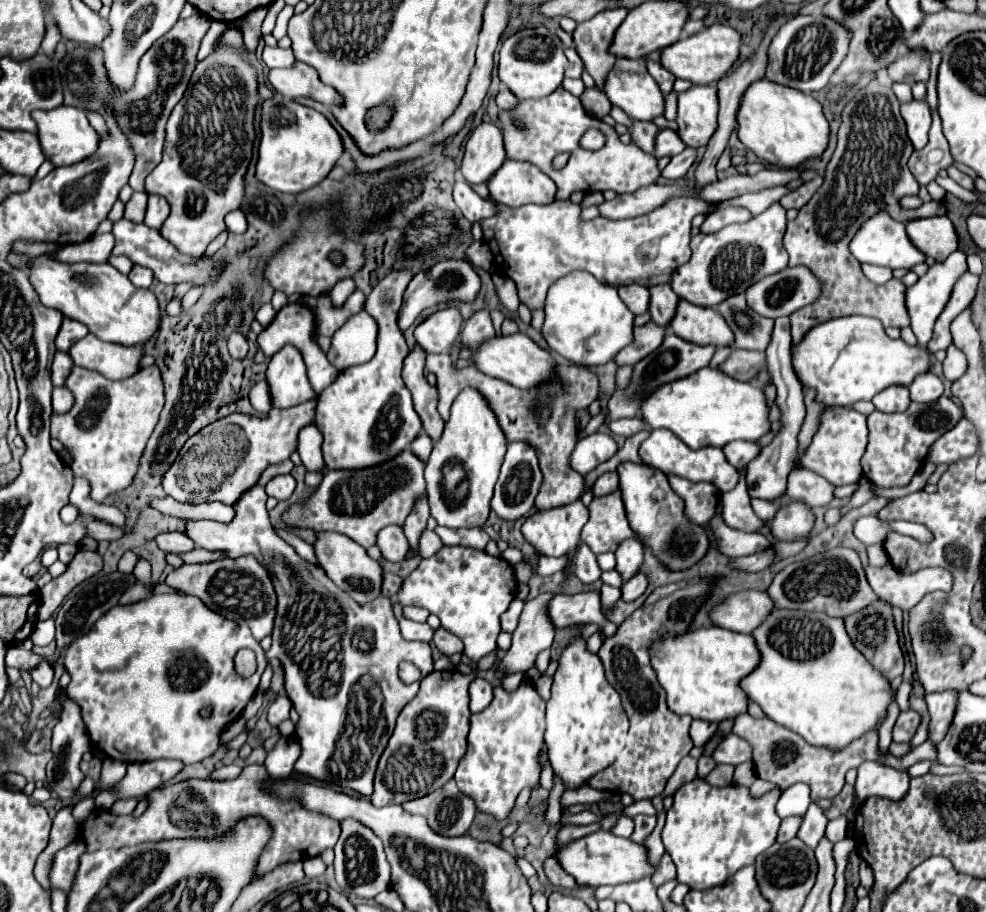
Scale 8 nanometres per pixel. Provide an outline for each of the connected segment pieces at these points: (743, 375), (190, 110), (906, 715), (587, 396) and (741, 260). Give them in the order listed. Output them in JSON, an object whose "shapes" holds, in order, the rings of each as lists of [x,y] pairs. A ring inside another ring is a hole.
{"shapes":[[[[733,350],[731,356],[719,366],[719,370],[735,380],[751,382],[759,372],[765,370],[765,356],[763,352],[753,350]]],[[[229,30],[223,36],[221,50],[209,54],[197,64],[183,100],[173,108],[167,122],[167,138],[161,164],[147,176],[145,188],[149,194],[163,194],[171,206],[169,218],[161,226],[161,236],[167,238],[179,252],[203,256],[207,244],[225,230],[223,216],[237,210],[243,200],[243,172],[249,166],[255,142],[253,110],[259,104],[255,68],[247,62],[243,38],[239,30]]],[[[915,710],[901,712],[895,722],[895,728],[893,728],[893,740],[895,742],[911,742],[911,738],[915,736],[915,732],[919,728],[919,722],[921,722],[919,712],[915,712]]],[[[447,354],[427,356],[427,370],[437,376],[437,392],[439,392],[437,410],[445,422],[449,420],[451,404],[459,396],[459,392],[463,392],[465,388],[475,388],[487,400],[489,408],[495,412],[495,418],[499,420],[499,426],[507,442],[531,444],[537,458],[541,460],[541,472],[543,472],[543,484],[535,498],[537,510],[551,510],[557,506],[565,506],[581,496],[583,476],[569,466],[570,454],[577,443],[575,412],[597,400],[599,394],[597,374],[593,374],[585,366],[557,364],[551,380],[541,382],[537,388],[519,390],[507,384],[505,380],[481,374],[473,366],[457,368]]],[[[781,204],[769,206],[763,214],[747,224],[731,224],[715,234],[697,234],[691,238],[691,260],[675,270],[671,276],[673,292],[697,306],[715,306],[725,296],[745,292],[755,280],[783,270],[783,228],[785,210]]]]}

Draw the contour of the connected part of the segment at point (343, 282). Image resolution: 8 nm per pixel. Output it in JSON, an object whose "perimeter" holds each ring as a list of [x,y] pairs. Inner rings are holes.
{"perimeter":[[[341,278],[337,280],[337,284],[331,290],[331,300],[333,304],[343,304],[347,300],[347,296],[355,290],[355,282],[351,278]]]}

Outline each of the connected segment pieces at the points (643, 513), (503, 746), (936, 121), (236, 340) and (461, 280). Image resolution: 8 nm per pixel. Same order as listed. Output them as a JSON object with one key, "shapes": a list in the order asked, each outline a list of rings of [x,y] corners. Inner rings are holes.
{"shapes":[[[[635,462],[619,464],[617,474],[629,524],[641,536],[643,544],[651,548],[653,554],[673,570],[685,570],[699,562],[709,546],[705,526],[691,524],[683,516],[683,500],[671,490],[667,476],[653,466]]],[[[523,680],[513,692],[507,692],[503,686],[495,686],[493,702],[483,712],[471,716],[467,752],[463,760],[459,760],[455,780],[459,790],[477,802],[479,812],[487,812],[497,820],[503,820],[513,810],[515,798],[523,788],[539,788],[539,756],[545,744],[543,724],[545,700],[527,680]]],[[[937,108],[933,110],[933,126],[929,132],[929,142],[925,148],[915,150],[909,158],[909,170],[915,176],[915,180],[923,186],[927,186],[931,180],[937,178],[941,168],[947,168],[953,164],[947,138],[941,130],[941,118],[937,114]]],[[[239,334],[231,336],[231,340],[229,340],[229,354],[231,354],[235,360],[243,360],[243,358],[247,356],[247,352],[249,352],[247,340],[245,340],[243,336],[239,336]]],[[[443,260],[439,264],[435,264],[435,268],[427,270],[427,272],[419,272],[417,276],[413,276],[413,280],[409,282],[405,294],[403,294],[403,306],[399,310],[399,328],[401,330],[407,330],[417,314],[427,308],[427,306],[433,306],[437,302],[443,302],[443,300],[465,300],[465,302],[471,302],[475,300],[477,292],[479,292],[479,276],[475,274],[475,270],[463,262],[463,260]]]]}

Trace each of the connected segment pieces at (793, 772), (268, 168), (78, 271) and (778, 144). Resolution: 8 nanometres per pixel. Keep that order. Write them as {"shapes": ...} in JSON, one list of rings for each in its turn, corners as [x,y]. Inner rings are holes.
{"shapes":[[[[739,714],[735,718],[733,732],[753,746],[753,762],[755,762],[755,772],[757,772],[759,778],[775,782],[781,790],[787,790],[791,784],[805,782],[811,788],[811,798],[813,800],[815,798],[833,798],[833,796],[837,796],[841,792],[843,784],[845,784],[847,770],[857,768],[863,760],[877,760],[877,762],[881,762],[885,766],[891,766],[891,768],[897,768],[897,770],[907,770],[909,766],[913,766],[915,762],[921,762],[921,760],[931,760],[933,764],[937,764],[935,744],[931,744],[931,742],[923,742],[921,746],[911,748],[901,758],[893,756],[891,752],[881,754],[879,752],[877,730],[871,730],[871,732],[863,734],[859,740],[853,740],[843,750],[811,746],[799,734],[791,732],[789,728],[785,728],[781,724],[775,724],[769,718],[753,718],[749,714]]],[[[277,92],[271,98],[261,102],[261,140],[259,140],[259,158],[257,158],[257,166],[255,166],[255,178],[259,182],[263,182],[269,188],[279,190],[279,192],[289,192],[289,194],[303,192],[303,190],[319,184],[329,174],[329,170],[339,160],[341,152],[343,152],[343,144],[341,144],[339,134],[329,124],[329,120],[323,114],[319,114],[317,110],[301,106],[295,100],[283,100],[277,104]]],[[[41,254],[29,262],[29,282],[47,308],[63,312],[67,318],[83,322],[89,332],[105,342],[125,346],[145,344],[159,328],[159,304],[153,292],[135,288],[125,274],[115,270],[109,262],[67,264],[53,256]]],[[[761,78],[741,96],[737,134],[745,148],[749,148],[759,160],[779,168],[795,168],[809,158],[821,156],[829,142],[829,124],[815,98],[805,96],[801,90]]]]}

